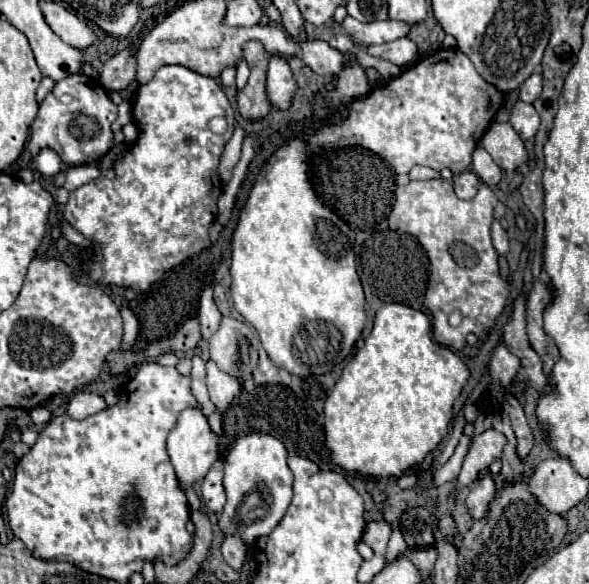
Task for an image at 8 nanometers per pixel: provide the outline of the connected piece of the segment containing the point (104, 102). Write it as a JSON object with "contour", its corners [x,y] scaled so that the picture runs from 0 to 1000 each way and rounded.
{"contour":[[[122,127],[95,140],[92,154],[68,178],[65,199],[51,216],[48,257],[61,267],[71,253],[98,260],[109,281],[139,284],[163,277],[170,267],[197,250],[190,229],[190,209],[200,199],[200,182],[183,168],[180,154],[153,130]]]}

